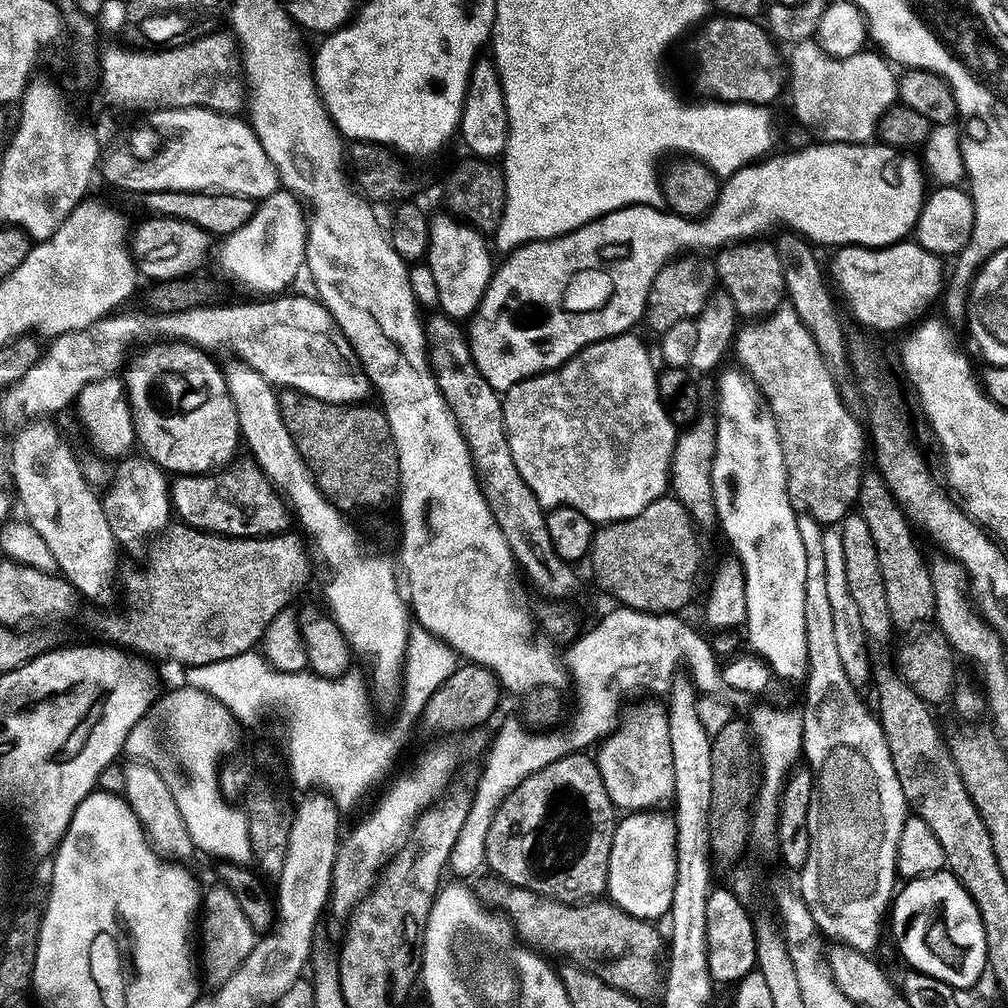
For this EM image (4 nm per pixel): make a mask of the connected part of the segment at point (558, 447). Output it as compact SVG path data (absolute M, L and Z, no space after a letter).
M635 331L623 332L620 336L611 336L602 342L594 342L570 357L561 368L554 368L550 372L539 372L537 376L520 380L503 393L505 436L509 439L510 454L513 455L518 473L533 491L534 497L537 498L543 509L573 507L574 510L581 511L586 518L592 520L594 525L611 526L617 522L627 522L635 516L640 516L642 510L646 510L646 506L656 504L659 496L663 497L669 491L672 452L675 450L678 428L672 424L671 418L667 416L667 411L660 400L658 368L652 365L651 354L636 335Z

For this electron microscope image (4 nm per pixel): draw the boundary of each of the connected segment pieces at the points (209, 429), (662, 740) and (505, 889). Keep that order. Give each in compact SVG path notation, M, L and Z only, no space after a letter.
M152 342L144 349L145 352L126 368L128 402L136 421L136 439L141 445L144 443L143 455L168 474L208 474L228 468L237 455L236 447L241 447L242 437L236 407L230 398L222 368L220 372L207 351L188 343Z
M644 704L626 716L604 737L599 745L600 753L594 756L603 795L605 792L628 814L659 809L676 794L667 711L661 705L659 708L656 704Z
M499 878L487 879L478 887L481 901L503 913L527 947L544 954L557 952L565 961L587 968L602 978L602 982L641 1002L647 1002L655 992L657 995L661 991L666 940L660 937L653 921L634 918L604 898L582 904L563 904Z

